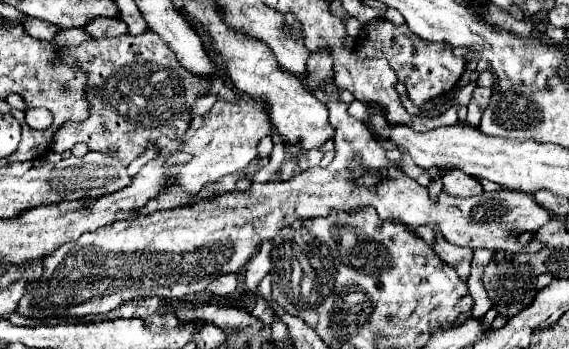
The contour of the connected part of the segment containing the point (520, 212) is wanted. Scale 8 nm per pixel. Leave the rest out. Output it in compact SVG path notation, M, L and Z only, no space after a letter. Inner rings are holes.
M329 80L329 84L323 86L323 92L327 96L327 108L329 108L329 122L335 128L335 158L333 162L323 168L321 172L315 172L315 168L309 168L307 172L297 174L289 182L267 182L259 184L253 182L247 190L239 192L225 192L217 196L215 200L201 200L195 206L181 206L173 210L155 212L149 216L139 216L137 220L117 220L105 228L95 230L93 234L83 234L79 240L73 240L69 244L63 244L57 252L51 252L45 260L45 272L39 280L35 280L25 296L19 302L17 312L25 316L41 316L43 322L55 322L55 318L67 318L67 316L85 316L85 314L101 314L109 312L117 306L121 306L127 300L135 298L165 298L165 300L185 300L189 296L195 296L197 292L203 292L207 284L229 272L239 272L249 258L259 250L261 242L273 238L281 228L293 224L293 220L303 218L319 218L327 216L331 210L355 210L359 206L375 206L377 214L381 218L397 218L407 228L439 228L443 238L457 246L469 246L469 248L487 248L487 250L505 250L505 252L539 252L543 244L535 240L535 232L551 220L551 212L545 212L531 194L525 192L513 192L513 190L497 190L497 192L483 192L479 196L471 198L453 198L449 194L441 194L437 202L433 202L425 188L417 186L411 178L407 178L399 168L391 168L391 160L385 156L385 148L373 140L369 128L365 122L355 120L347 114L347 104L339 98L339 88L335 86L335 80ZM355 154L363 156L363 166L387 166L389 176L383 178L383 184L371 186L371 188L359 188L351 184L353 178L351 172L345 168L349 160L355 158ZM531 232L531 240L527 244L519 242L519 236Z

